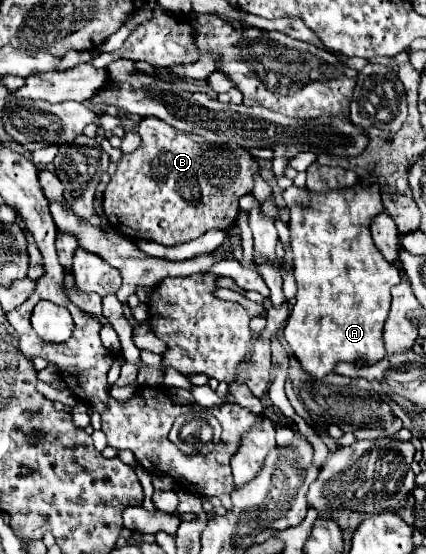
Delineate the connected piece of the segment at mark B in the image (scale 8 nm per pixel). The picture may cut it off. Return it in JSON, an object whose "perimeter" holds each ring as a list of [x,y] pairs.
{"perimeter":[[[143,117],[137,133],[141,135],[141,145],[135,153],[123,155],[113,173],[103,199],[103,209],[109,225],[129,239],[147,237],[164,246],[174,246],[185,241],[193,241],[205,235],[209,229],[231,229],[237,225],[239,199],[241,195],[253,191],[253,175],[261,171],[257,159],[241,147],[215,145],[199,135],[187,135],[171,129],[165,121],[157,117]]]}

